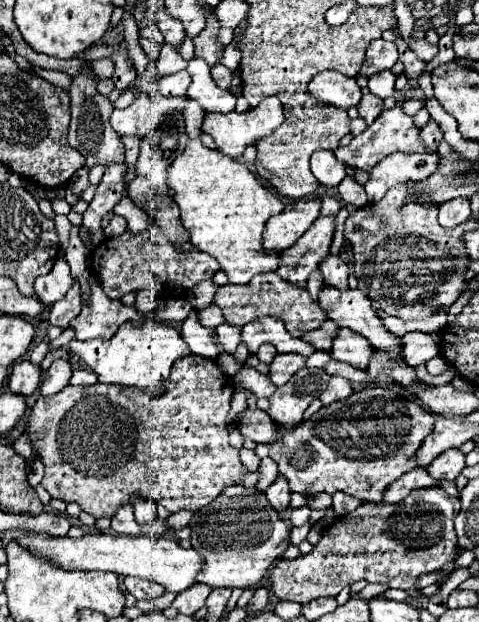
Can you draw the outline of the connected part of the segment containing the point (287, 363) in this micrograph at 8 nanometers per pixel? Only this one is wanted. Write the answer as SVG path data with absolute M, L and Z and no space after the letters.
M276 355L274 361L270 363L270 371L268 371L268 379L274 385L284 385L290 381L290 377L300 371L304 367L306 359L302 355Z

